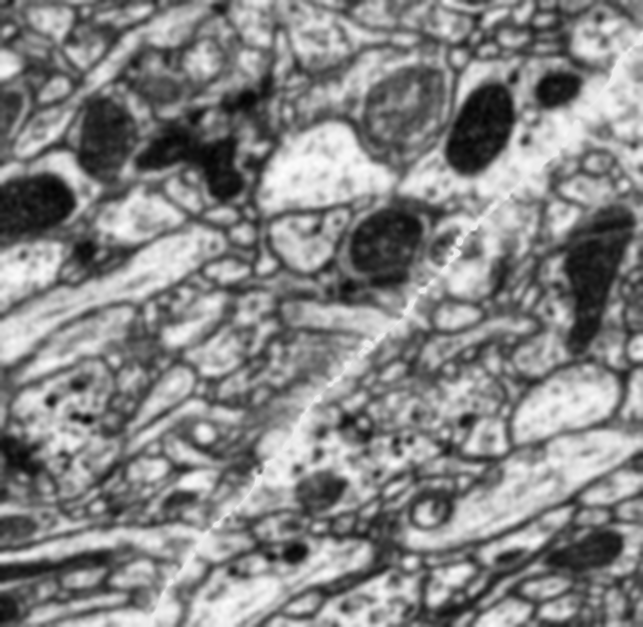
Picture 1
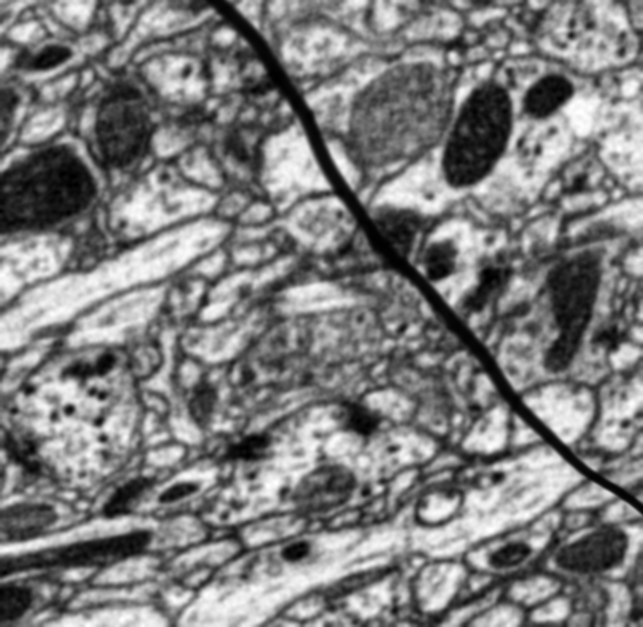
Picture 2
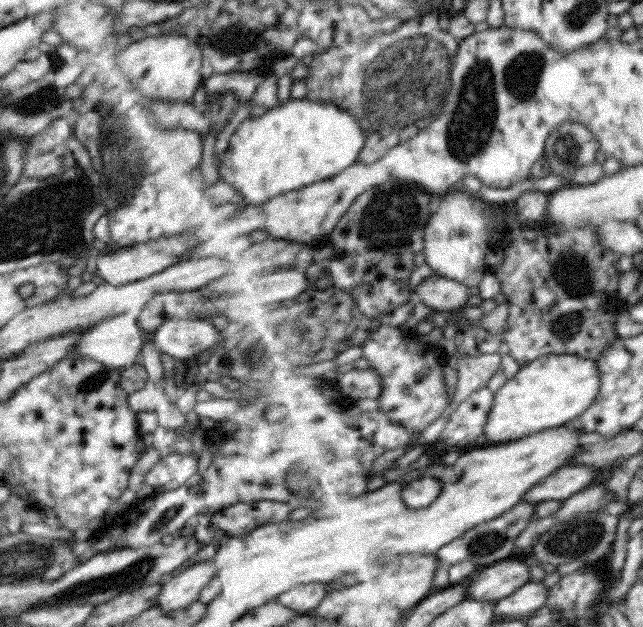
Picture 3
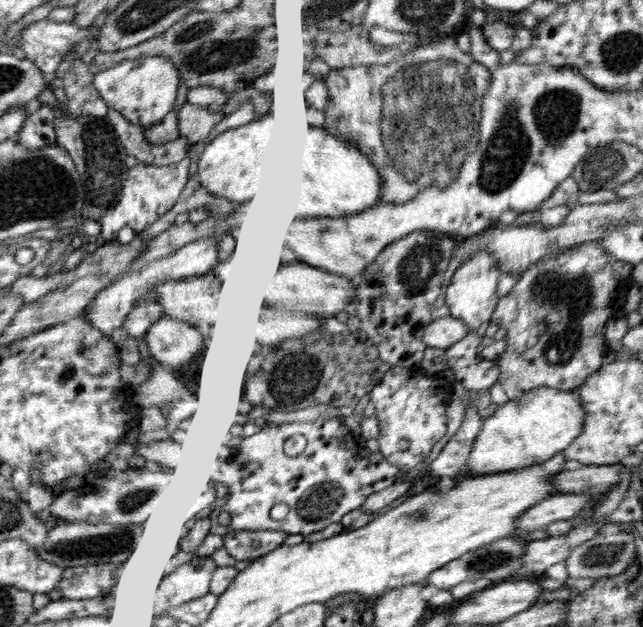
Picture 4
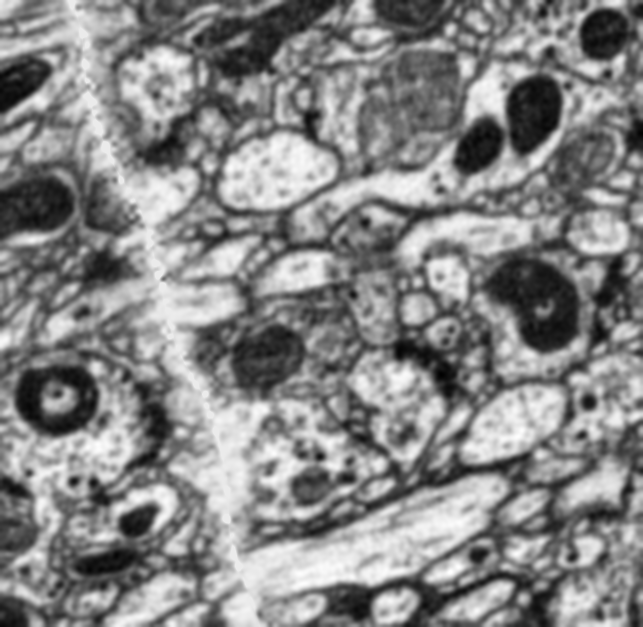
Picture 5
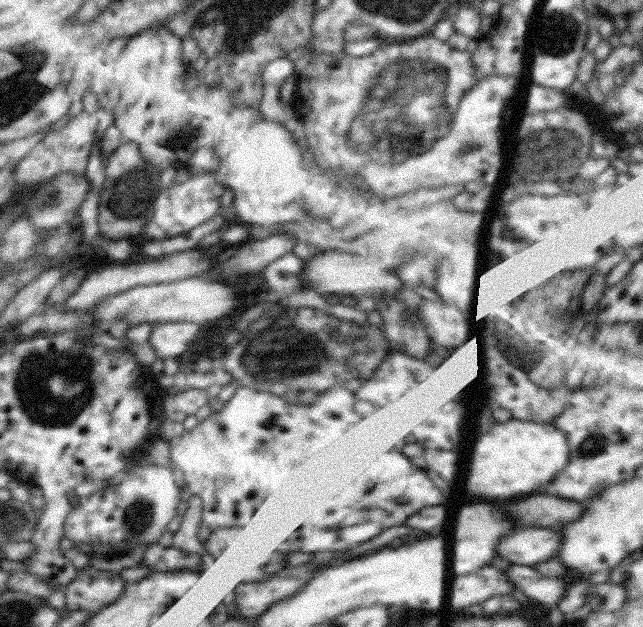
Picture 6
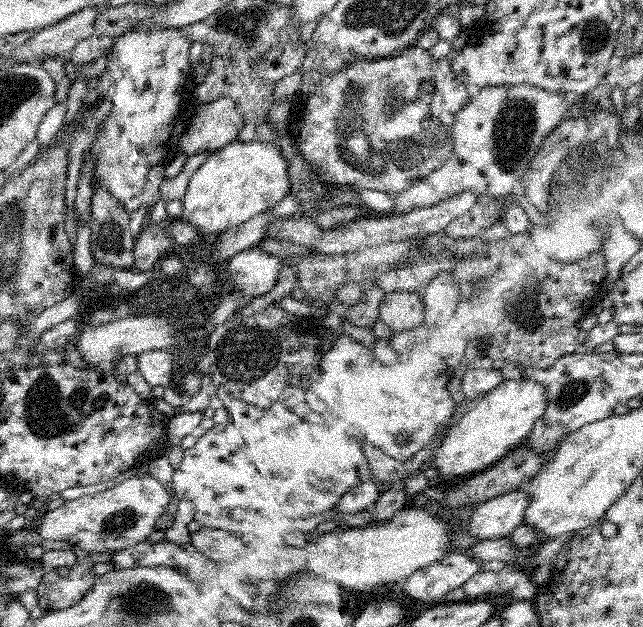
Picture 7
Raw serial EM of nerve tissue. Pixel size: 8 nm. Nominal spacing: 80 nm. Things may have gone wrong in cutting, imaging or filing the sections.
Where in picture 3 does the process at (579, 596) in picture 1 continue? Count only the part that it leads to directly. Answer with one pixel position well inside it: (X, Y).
(528, 601)

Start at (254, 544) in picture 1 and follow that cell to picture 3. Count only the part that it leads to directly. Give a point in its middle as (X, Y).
(181, 591)

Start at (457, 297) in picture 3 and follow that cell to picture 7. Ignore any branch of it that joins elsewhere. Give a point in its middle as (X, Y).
(401, 311)

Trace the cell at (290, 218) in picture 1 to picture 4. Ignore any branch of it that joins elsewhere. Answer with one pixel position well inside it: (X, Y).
(541, 120)

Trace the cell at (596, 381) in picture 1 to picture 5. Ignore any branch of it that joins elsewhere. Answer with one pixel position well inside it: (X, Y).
(517, 417)

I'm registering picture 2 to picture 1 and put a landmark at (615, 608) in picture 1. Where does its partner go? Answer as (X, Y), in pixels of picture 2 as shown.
(615, 609)

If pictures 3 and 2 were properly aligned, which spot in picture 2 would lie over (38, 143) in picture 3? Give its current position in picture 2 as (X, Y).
(30, 107)

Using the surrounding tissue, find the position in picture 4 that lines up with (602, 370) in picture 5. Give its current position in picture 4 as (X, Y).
(601, 386)

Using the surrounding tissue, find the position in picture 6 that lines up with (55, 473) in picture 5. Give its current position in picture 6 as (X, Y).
(61, 460)

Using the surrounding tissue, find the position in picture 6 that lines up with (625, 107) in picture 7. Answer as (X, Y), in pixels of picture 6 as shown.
(594, 102)

